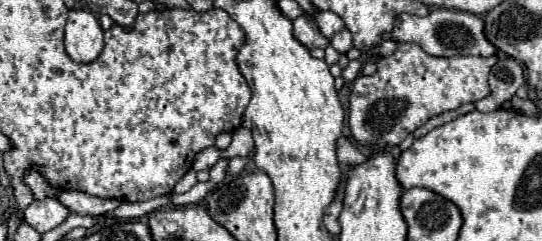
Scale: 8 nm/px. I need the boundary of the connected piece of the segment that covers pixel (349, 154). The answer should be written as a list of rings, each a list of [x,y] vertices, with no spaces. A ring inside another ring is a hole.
[[[341,137],[337,141],[337,157],[341,163],[347,163],[347,165],[361,165],[367,161],[367,155],[363,155],[349,139]]]

